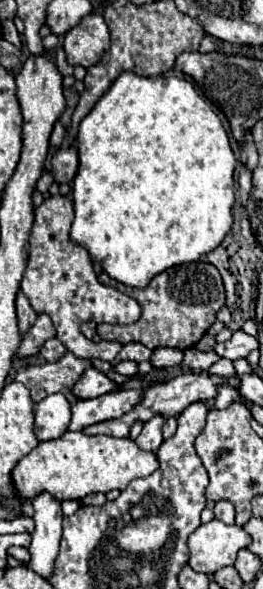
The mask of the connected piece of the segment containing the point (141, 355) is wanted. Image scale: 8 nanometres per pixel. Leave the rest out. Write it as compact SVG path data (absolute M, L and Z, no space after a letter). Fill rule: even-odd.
M133 341L133 343L125 343L125 345L121 347L121 351L119 351L119 355L115 357L113 365L117 365L117 361L125 361L125 359L131 359L131 361L137 361L137 363L141 363L141 361L151 361L151 357L153 357L153 351L151 351L149 347Z

